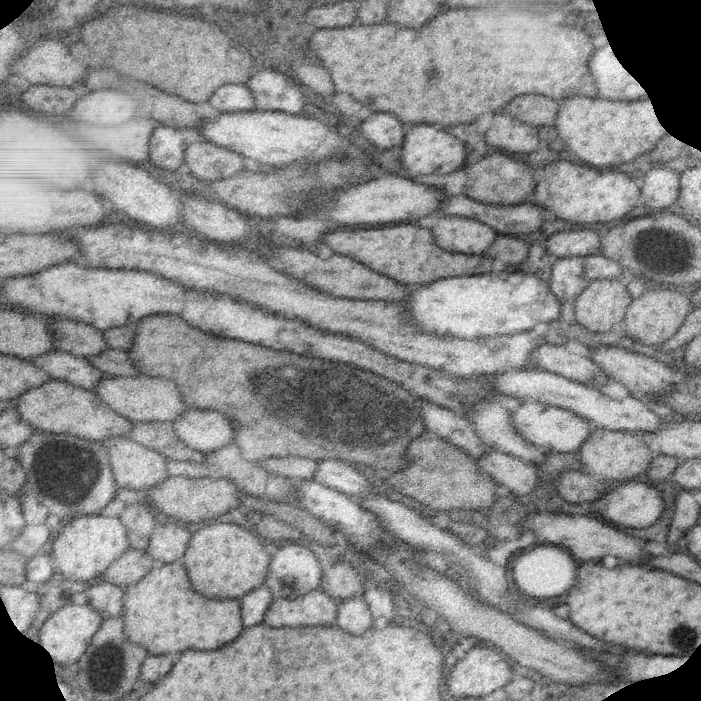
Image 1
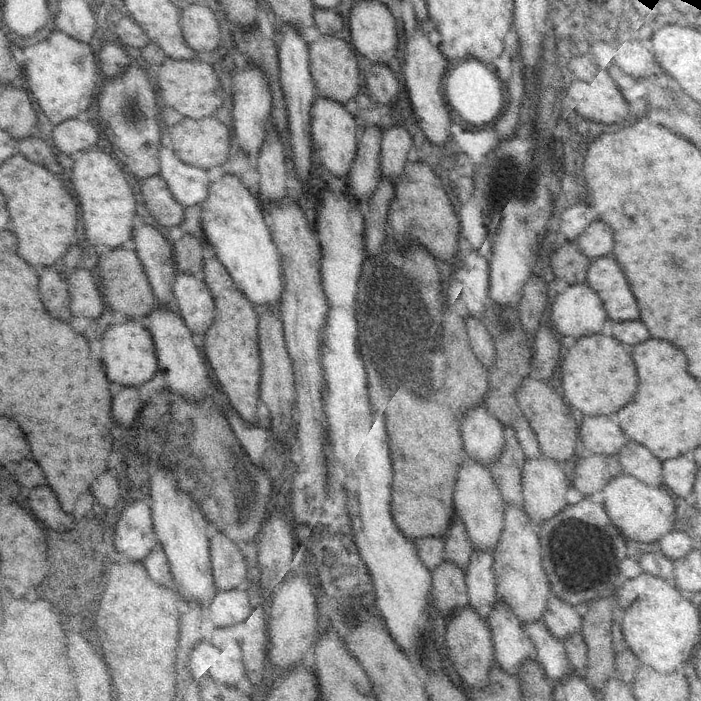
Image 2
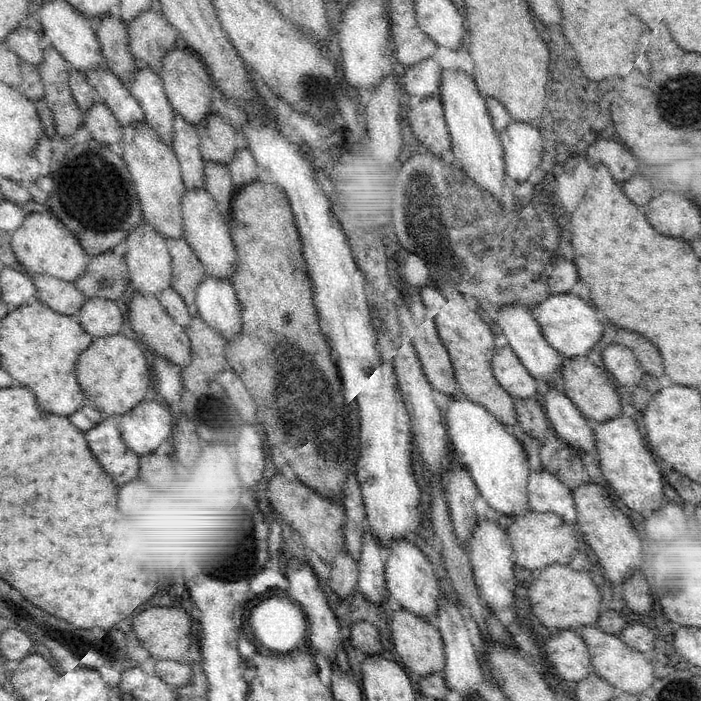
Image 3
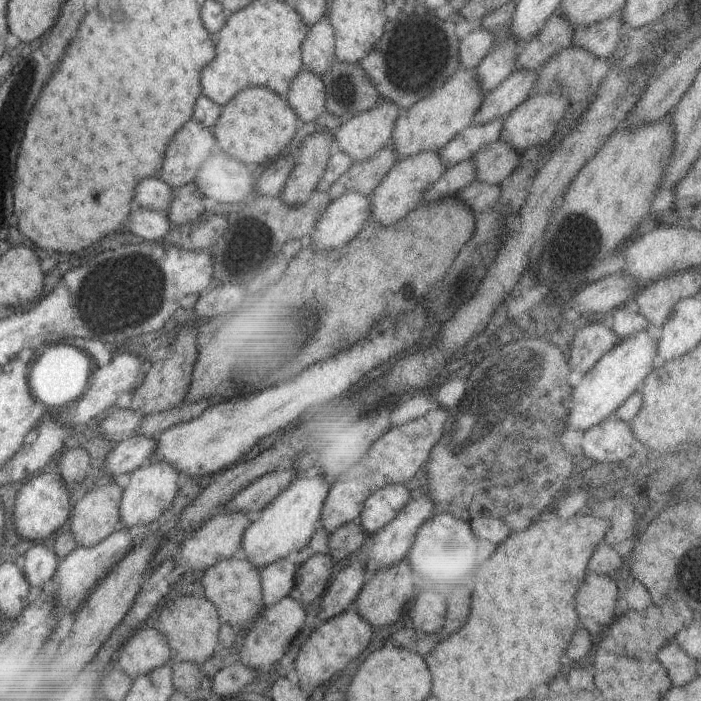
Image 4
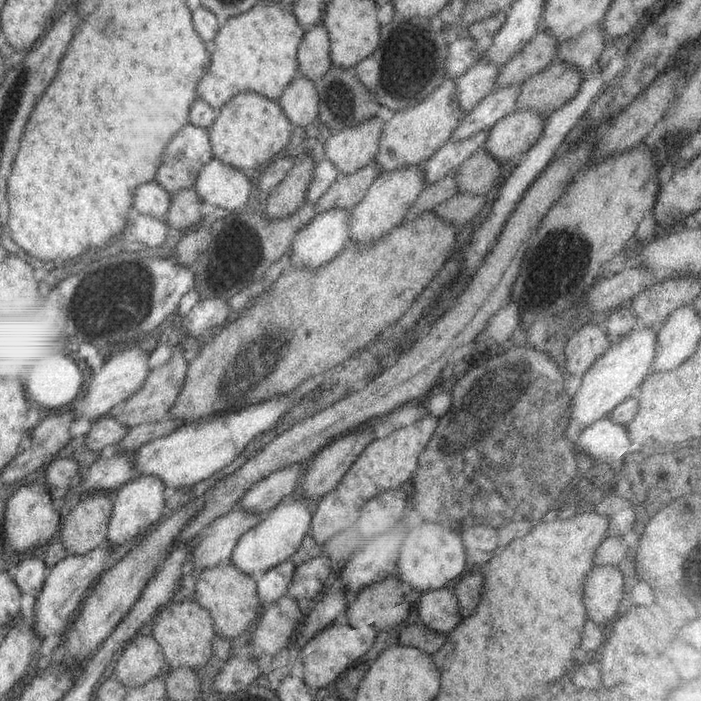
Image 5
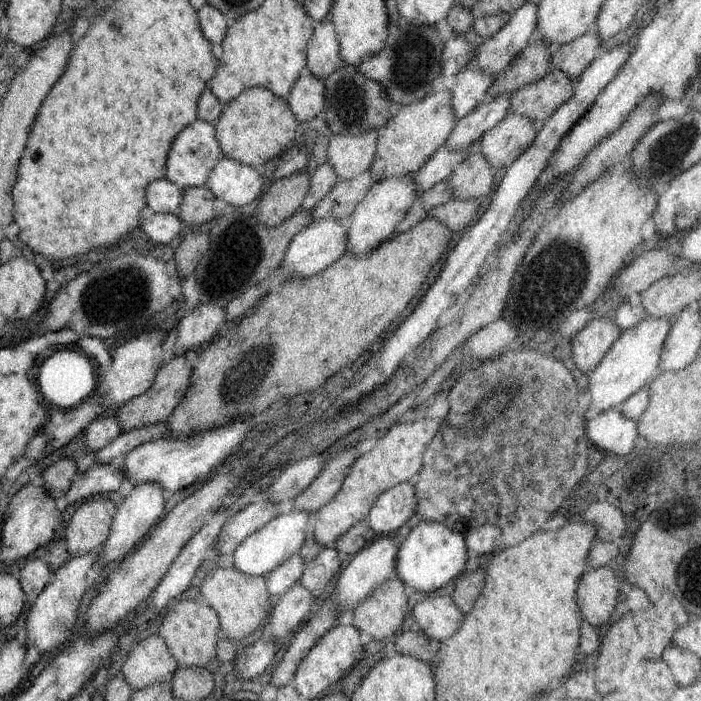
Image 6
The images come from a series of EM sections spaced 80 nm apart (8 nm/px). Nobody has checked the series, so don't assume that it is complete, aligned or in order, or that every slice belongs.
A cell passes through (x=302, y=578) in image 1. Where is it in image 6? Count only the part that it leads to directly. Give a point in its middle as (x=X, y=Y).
(x=237, y=184)

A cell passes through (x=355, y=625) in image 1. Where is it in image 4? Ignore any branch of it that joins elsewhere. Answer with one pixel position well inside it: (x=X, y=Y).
(x=152, y=194)

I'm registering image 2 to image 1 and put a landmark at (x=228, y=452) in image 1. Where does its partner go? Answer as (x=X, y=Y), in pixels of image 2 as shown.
(x=497, y=415)

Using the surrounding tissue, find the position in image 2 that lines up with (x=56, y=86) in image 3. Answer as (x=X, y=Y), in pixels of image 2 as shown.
(x=597, y=653)

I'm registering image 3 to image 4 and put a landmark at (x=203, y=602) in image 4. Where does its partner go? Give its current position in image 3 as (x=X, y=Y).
(x=546, y=578)

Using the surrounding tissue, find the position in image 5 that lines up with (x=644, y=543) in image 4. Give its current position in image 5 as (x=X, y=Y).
(x=650, y=538)

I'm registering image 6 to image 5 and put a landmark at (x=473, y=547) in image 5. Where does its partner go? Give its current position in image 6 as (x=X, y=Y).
(x=479, y=542)

